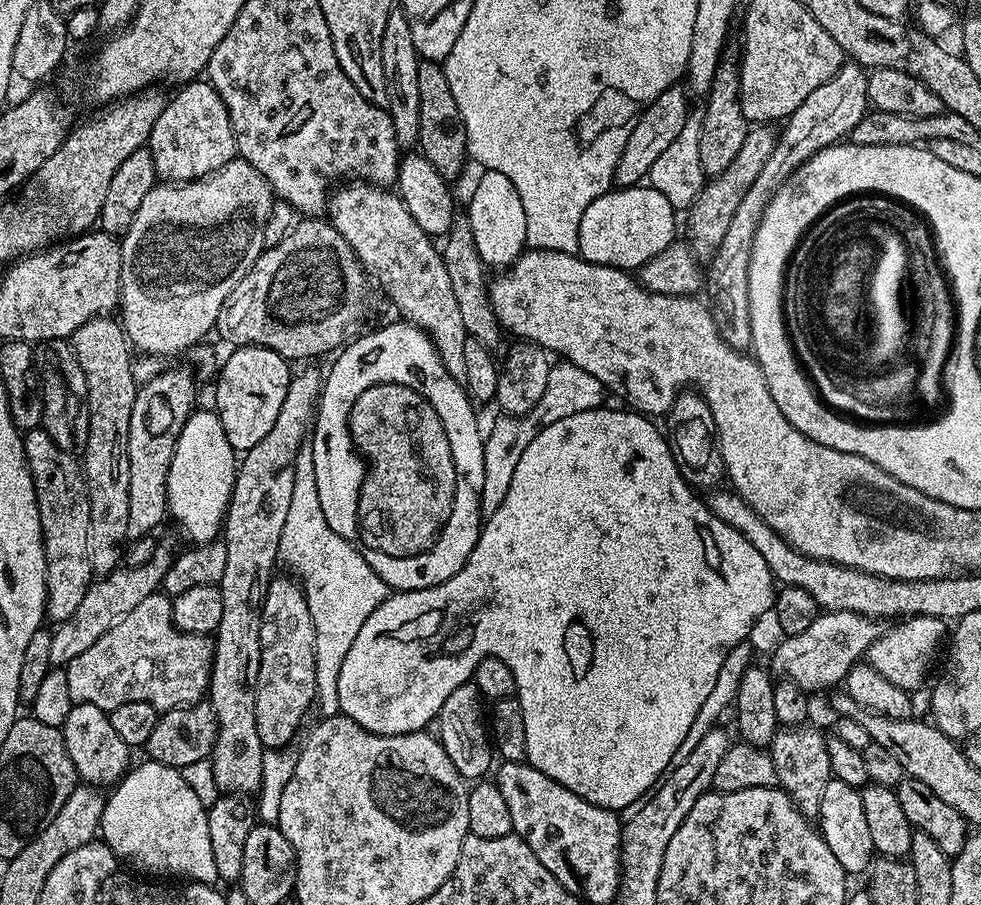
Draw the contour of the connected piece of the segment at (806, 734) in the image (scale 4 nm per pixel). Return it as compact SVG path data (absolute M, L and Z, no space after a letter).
M784 726L772 739L770 751L774 762L776 784L794 802L807 820L815 821L822 806L822 793L834 779L830 770L830 756L825 733L809 726Z

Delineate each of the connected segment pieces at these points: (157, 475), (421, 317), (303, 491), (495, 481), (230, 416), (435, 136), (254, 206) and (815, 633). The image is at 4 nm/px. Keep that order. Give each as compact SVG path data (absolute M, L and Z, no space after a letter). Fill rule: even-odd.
M165 367L158 375L137 387L134 406L130 410L130 434L126 454L130 458L130 515L126 521L128 540L155 533L168 510L168 475L174 458L178 434L196 404L197 377L193 369Z
M344 182L331 193L326 204L330 222L350 242L364 271L373 281L384 287L392 304L407 323L421 328L438 350L442 366L455 380L463 381L466 374L466 342L469 333L462 322L453 287L447 273L441 249L410 218L410 210L400 201L395 191L379 184Z
M308 446L301 448L294 466L294 495L290 497L290 510L282 530L279 559L283 567L285 564L293 568L288 570L298 577L300 589L306 594L306 606L310 606L310 618L316 631L314 674L319 715L335 716L340 711L338 670L342 670L342 658L346 658L350 642L354 642L358 630L362 630L362 622L388 599L390 589L387 580L374 574L372 564L362 558L355 544L330 530L326 514L322 514L322 502L318 502L318 482L314 482L314 462Z
M557 361L551 365L546 390L541 400L535 404L530 413L523 416L501 415L490 432L485 435L483 448L483 484L480 495L480 510L483 517L489 516L502 504L503 498L510 488L510 481L514 477L515 467L518 466L516 456L522 456L526 447L534 440L540 431L536 424L544 428L544 420L550 425L570 414L588 412L590 409L601 407L606 397L604 384L598 382L592 374L586 373L581 367L574 366L568 361Z
M240 346L228 357L223 357L218 368L216 383L216 417L222 422L222 430L226 430L226 439L238 454L248 452L266 434L270 434L278 414L282 410L282 402L286 399L286 390L290 386L294 372L289 361L279 356L274 350L259 346Z
M421 59L418 66L418 102L420 103L420 143L418 145L419 151L430 162L430 166L434 166L434 170L438 170L438 174L445 178L456 176L464 168L464 163L469 163L470 157L468 155L468 147L466 146L466 126L462 122L462 114L458 114L458 102L454 102L454 94L450 90L450 82L446 82L446 74L443 67L437 61Z
M239 158L222 166L217 172L202 177L201 180L160 182L150 190L150 194L146 194L142 206L138 206L138 214L134 214L134 222L130 226L130 230L120 240L120 253L126 263L122 270L122 282L120 283L118 316L124 325L124 333L128 336L129 345L137 353L161 358L172 356L175 352L185 351L184 353L187 353L207 337L204 336L207 332L211 333L215 329L218 314L222 310L222 306L228 303L234 286L238 286L238 282L242 282L242 278L246 278L246 274L252 269L254 262L265 249L264 231L266 230L266 222L272 213L273 203L274 193L272 187L266 182L266 178L254 166L250 166L250 162Z
M821 611L814 622L810 622L809 628L802 630L802 634L781 639L781 644L772 656L771 671L777 677L793 680L809 694L815 694L819 688L835 689L850 669L867 657L868 647L879 638L881 631L881 621L871 620L869 616L859 616L853 612Z

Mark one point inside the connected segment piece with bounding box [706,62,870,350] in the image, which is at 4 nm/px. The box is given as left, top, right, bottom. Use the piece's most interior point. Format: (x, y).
(828, 115)

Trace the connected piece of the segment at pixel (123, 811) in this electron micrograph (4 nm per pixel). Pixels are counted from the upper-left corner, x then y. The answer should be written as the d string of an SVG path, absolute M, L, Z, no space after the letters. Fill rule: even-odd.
M145 759L144 764L129 767L126 773L121 777L118 783L107 793L104 801L104 809L102 810L102 818L100 819L99 835L102 837L103 843L110 846L110 850L121 861L133 864L133 869L141 868L144 872L157 872L160 876L184 876L185 881L195 882L197 884L215 885L218 880L218 866L214 866L214 850L210 847L210 826L208 825L208 809L204 807L198 798L198 794L191 789L190 783L186 782L181 769L171 768L165 764L159 764L150 759Z

